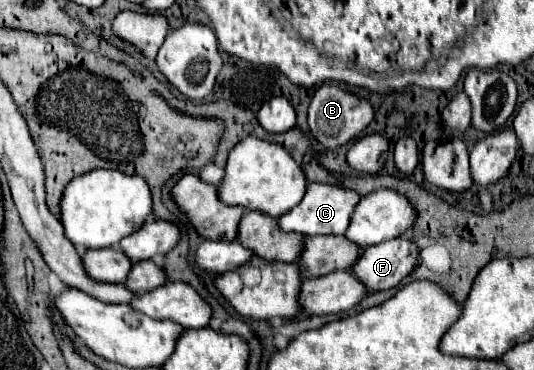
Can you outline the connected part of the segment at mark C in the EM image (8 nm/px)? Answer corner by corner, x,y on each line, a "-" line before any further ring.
308,184
304,198
290,212
278,218
278,226
282,232
296,232
302,236
342,236
346,232
346,222
350,222
350,214
358,202
360,196
354,190
344,190
340,186
328,184

